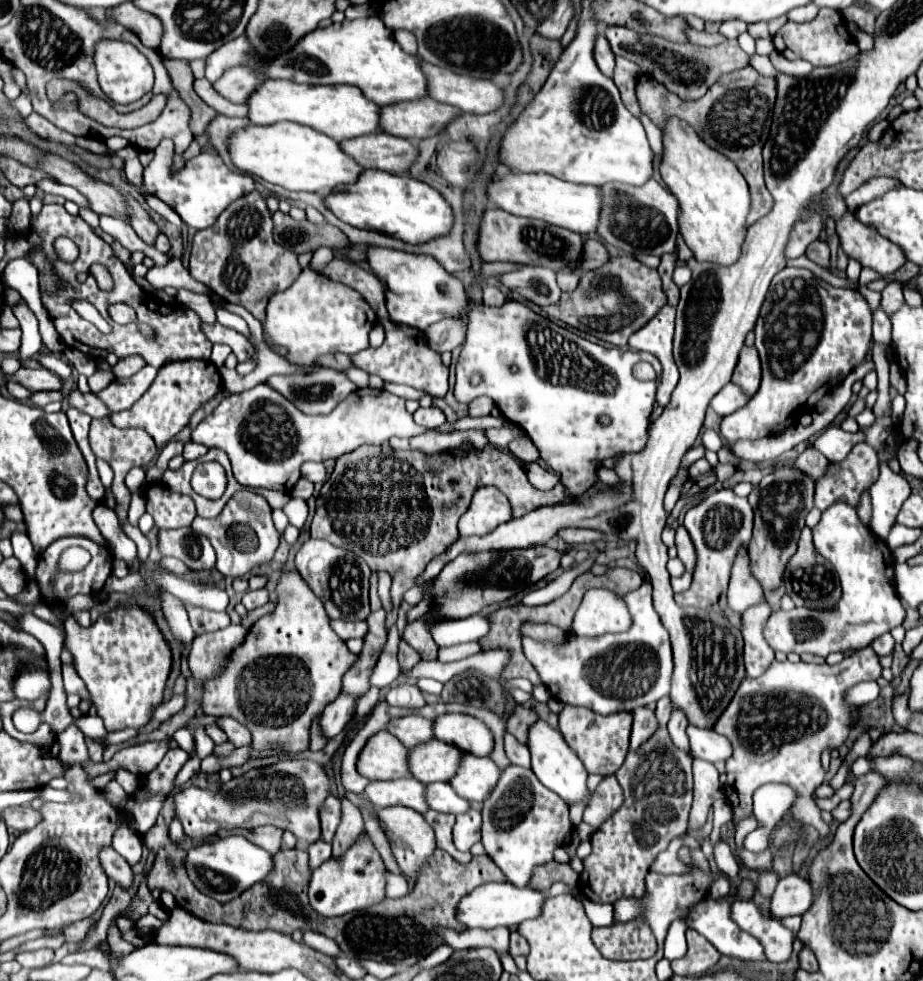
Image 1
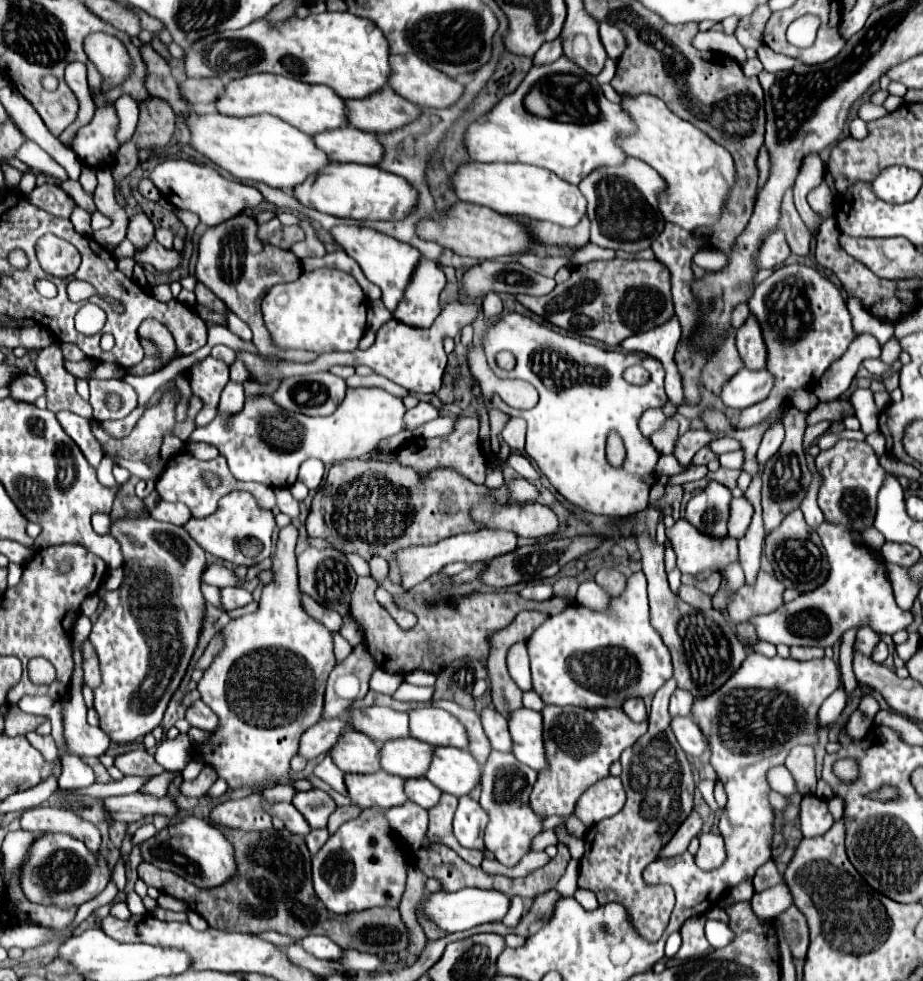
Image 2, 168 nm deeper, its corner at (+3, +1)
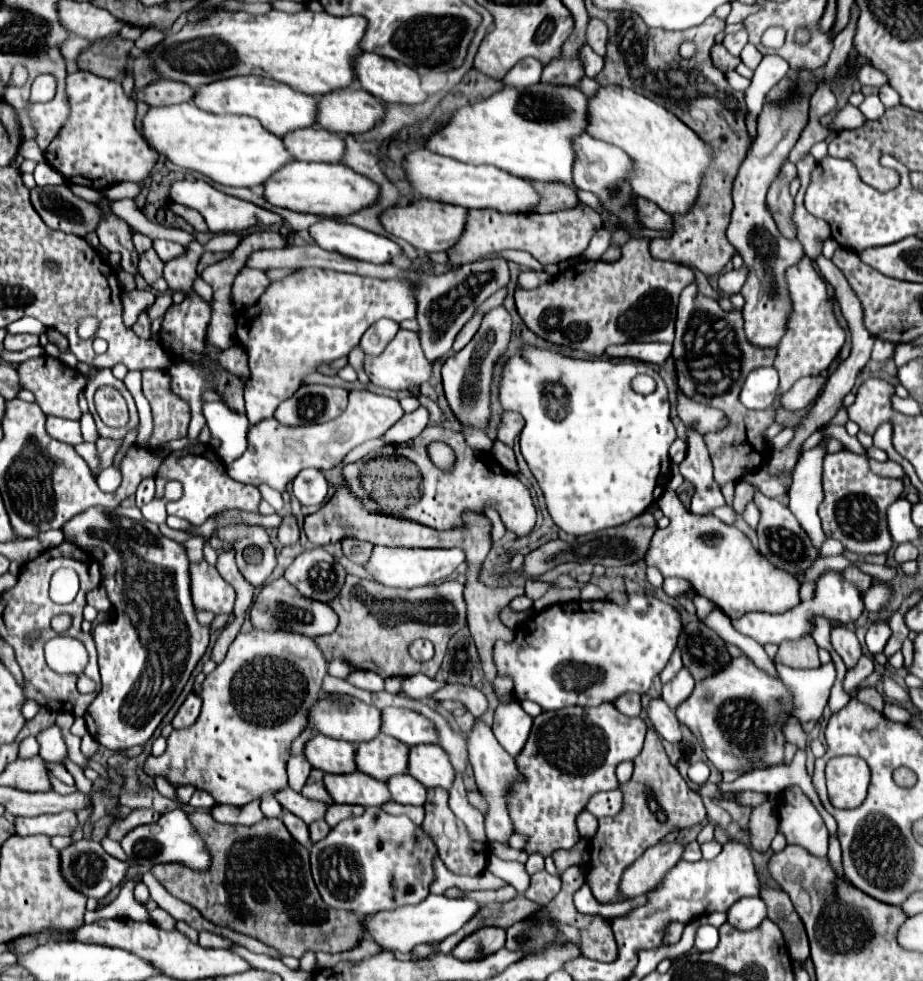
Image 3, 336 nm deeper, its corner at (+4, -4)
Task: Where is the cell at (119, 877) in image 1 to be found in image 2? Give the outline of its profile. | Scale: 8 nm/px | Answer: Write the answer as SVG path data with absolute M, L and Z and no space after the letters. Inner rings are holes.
M60 807L26 809L20 817L22 829L34 833L68 833L86 843L88 849L100 849L100 831L76 813Z

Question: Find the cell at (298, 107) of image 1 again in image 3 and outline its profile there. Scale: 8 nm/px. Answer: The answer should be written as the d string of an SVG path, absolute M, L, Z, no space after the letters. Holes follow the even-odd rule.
M235 76L227 80L217 80L203 86L195 94L195 104L211 114L245 114L261 120L261 124L275 136L285 136L287 132L317 126L317 108L319 100L315 96L295 92L291 86L261 78L261 76Z

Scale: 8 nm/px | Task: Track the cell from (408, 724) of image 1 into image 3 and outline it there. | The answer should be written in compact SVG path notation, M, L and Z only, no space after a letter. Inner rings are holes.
M331 694L321 698L309 712L309 726L315 728L317 732L331 736L331 738L339 738L339 740L347 740L353 744L361 744L367 740L373 740L379 732L381 732L381 710L375 706L369 706L357 698L351 696L341 696L341 694Z

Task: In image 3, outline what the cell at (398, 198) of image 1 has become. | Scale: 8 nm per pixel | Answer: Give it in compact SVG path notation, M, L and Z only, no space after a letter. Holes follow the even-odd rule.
M293 162L283 166L265 182L265 198L287 210L317 214L325 218L343 218L351 216L379 200L379 184L367 180L367 176L359 176L351 172L351 168L343 164L307 164Z

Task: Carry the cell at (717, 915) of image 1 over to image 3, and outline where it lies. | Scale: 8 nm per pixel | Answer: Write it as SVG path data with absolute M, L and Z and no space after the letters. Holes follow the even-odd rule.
M705 924L705 926L701 926L701 928L697 930L695 948L697 948L699 952L703 952L703 950L713 950L717 944L719 944L719 932L717 932L715 926Z

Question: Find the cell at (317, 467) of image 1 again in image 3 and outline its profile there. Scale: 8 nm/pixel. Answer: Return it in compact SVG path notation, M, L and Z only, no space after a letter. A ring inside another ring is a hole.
M307 468L293 480L293 496L305 506L321 506L327 496L327 480L321 470Z

